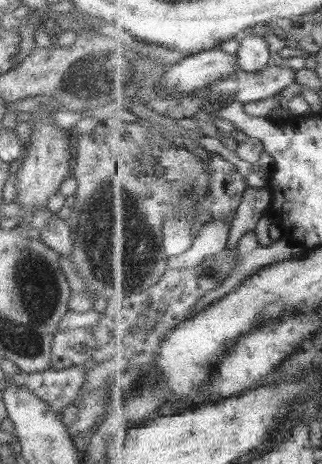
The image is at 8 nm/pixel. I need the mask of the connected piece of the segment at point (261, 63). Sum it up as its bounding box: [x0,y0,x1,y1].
[236,34,271,72]

